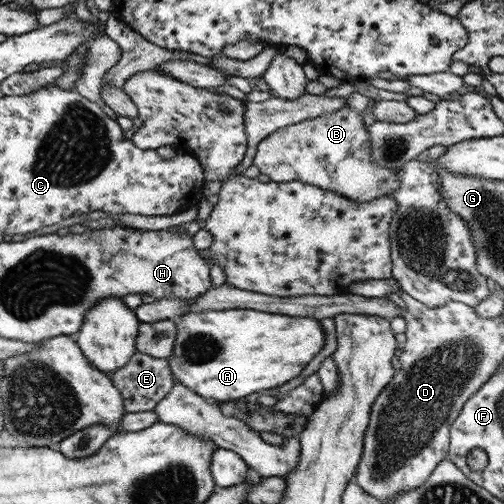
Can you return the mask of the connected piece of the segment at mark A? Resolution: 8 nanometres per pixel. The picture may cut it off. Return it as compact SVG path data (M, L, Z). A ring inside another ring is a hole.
M251 309L207 310L183 313L175 320L175 341L167 358L172 378L183 383L197 395L207 399L229 401L247 396L258 390L273 389L295 378L301 368L322 350L325 330L319 319L266 313Z

